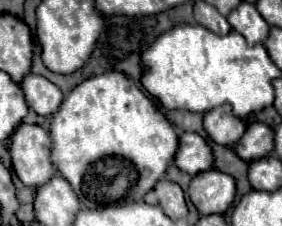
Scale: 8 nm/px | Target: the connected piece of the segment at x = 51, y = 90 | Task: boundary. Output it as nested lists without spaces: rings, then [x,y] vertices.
[[[28,73],[22,81],[24,97],[28,105],[38,113],[38,115],[52,115],[62,103],[62,91],[58,85],[54,85],[50,79],[42,75]]]

